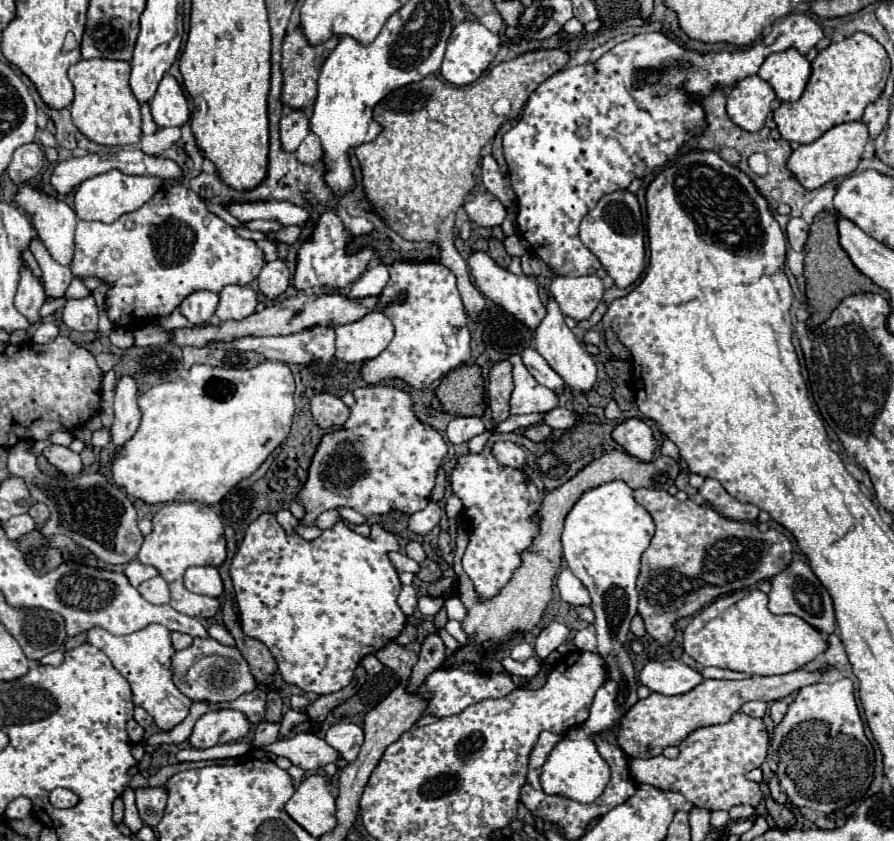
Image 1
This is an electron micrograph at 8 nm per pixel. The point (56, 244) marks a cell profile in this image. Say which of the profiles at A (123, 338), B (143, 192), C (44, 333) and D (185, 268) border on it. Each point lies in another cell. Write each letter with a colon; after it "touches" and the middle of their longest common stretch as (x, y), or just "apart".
A: apart
B: touches (74, 212)
C: apart
D: touches (74, 243)

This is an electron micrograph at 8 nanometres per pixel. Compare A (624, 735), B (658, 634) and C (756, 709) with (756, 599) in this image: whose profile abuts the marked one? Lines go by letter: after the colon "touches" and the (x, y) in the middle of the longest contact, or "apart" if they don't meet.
A: touches (775, 674)
B: touches (722, 596)
C: apart

